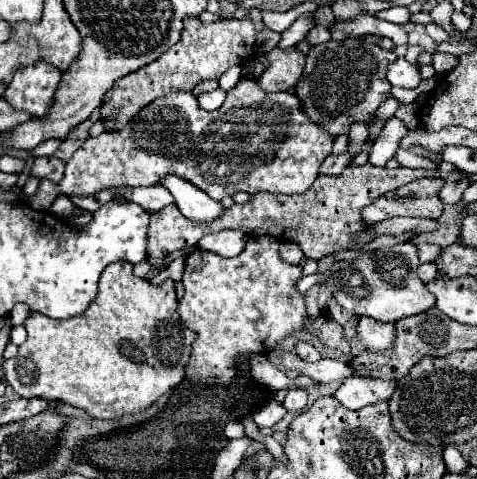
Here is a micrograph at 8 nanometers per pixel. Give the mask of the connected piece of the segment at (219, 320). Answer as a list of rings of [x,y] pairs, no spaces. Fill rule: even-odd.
[[[261,235],[261,237],[251,237],[245,245],[245,249],[231,259],[223,259],[211,251],[205,251],[201,247],[193,247],[187,253],[185,259],[185,269],[183,269],[183,287],[185,295],[179,301],[179,317],[181,323],[191,329],[197,337],[193,341],[193,351],[191,359],[185,367],[185,377],[191,385],[231,385],[235,379],[235,359],[241,355],[257,353],[257,355],[267,355],[275,349],[281,347],[281,341],[299,331],[307,329],[311,335],[315,335],[325,347],[337,349],[341,353],[349,353],[349,341],[343,333],[343,327],[327,317],[309,317],[307,307],[305,307],[305,295],[297,291],[297,281],[301,279],[303,269],[301,265],[291,265],[279,257],[279,239],[271,235]]]

